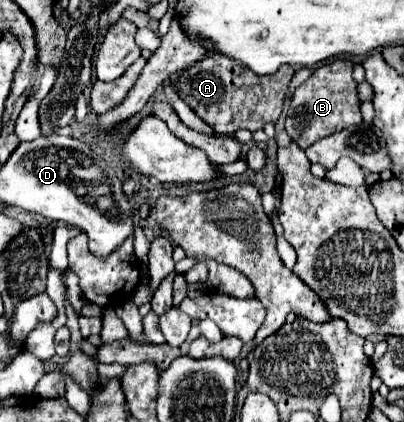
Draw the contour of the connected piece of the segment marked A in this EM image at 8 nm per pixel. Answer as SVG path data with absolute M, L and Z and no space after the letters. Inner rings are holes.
M208 55L178 75L174 87L178 93L186 93L190 109L206 121L218 135L232 135L238 129L258 131L268 123L276 123L282 113L282 103L288 93L288 85L294 77L294 67L280 67L276 75L260 79L246 67L236 67L232 59L224 55Z

